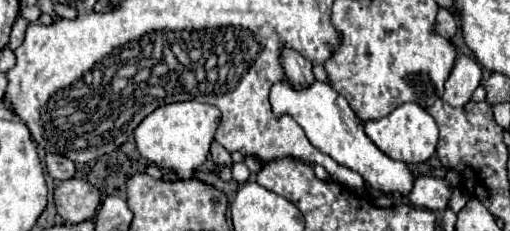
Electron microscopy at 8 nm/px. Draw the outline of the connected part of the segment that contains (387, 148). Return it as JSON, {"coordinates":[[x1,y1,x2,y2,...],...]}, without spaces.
{"coordinates":[[414,102,400,104,384,118,364,122,364,130,366,130,366,136,384,154,388,154,392,160,402,160,406,164,426,162,434,154,436,144,438,144,438,126,436,126,434,118,420,104,414,104]]}

